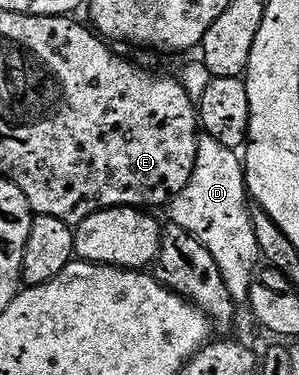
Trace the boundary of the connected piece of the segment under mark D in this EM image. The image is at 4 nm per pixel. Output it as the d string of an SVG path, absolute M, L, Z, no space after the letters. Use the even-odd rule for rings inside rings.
M200 135L191 177L175 202L175 212L191 231L188 233L200 240L205 250L209 250L213 262L217 262L227 295L235 302L250 301L251 281L257 272L255 259L260 259L261 253L255 227L251 225L247 174L240 153L229 146L221 146L217 138Z

